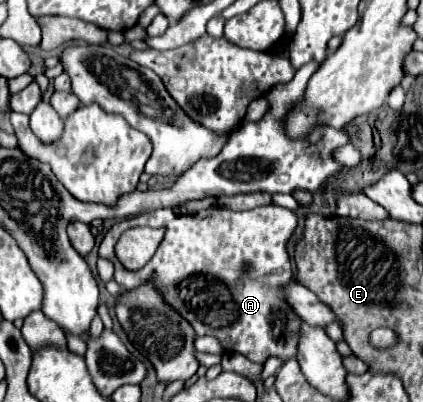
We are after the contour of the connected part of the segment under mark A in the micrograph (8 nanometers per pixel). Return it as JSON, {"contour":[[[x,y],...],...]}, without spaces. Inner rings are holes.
{"contour":[[[264,205],[250,211],[228,211],[222,207],[212,207],[196,215],[174,215],[172,209],[161,208],[116,223],[102,239],[98,255],[108,261],[114,261],[114,269],[116,269],[114,281],[122,285],[126,291],[134,291],[146,281],[152,281],[156,289],[164,295],[164,301],[172,305],[176,313],[192,325],[198,337],[206,337],[206,335],[216,337],[220,339],[220,345],[224,351],[242,353],[250,361],[264,363],[270,355],[278,355],[280,359],[290,359],[292,351],[296,351],[296,343],[292,343],[292,327],[296,327],[300,319],[292,315],[284,299],[276,295],[276,291],[280,291],[284,283],[290,283],[294,275],[290,257],[286,251],[286,241],[290,239],[294,229],[296,229],[296,215],[288,209],[274,207],[274,205]],[[138,225],[164,227],[166,229],[164,239],[156,255],[150,259],[150,263],[146,263],[146,267],[142,267],[140,271],[126,271],[120,265],[120,261],[112,259],[114,245],[126,229],[132,229]],[[246,265],[250,265],[248,271],[244,271]]]}

